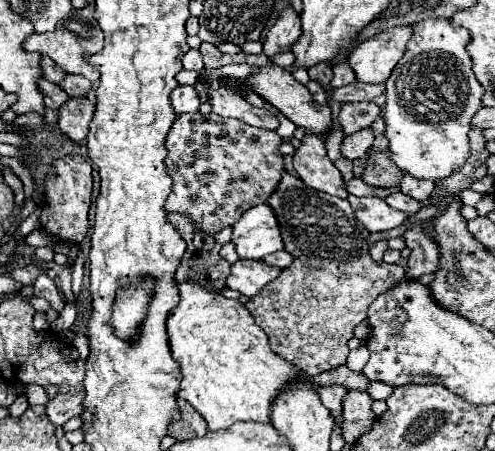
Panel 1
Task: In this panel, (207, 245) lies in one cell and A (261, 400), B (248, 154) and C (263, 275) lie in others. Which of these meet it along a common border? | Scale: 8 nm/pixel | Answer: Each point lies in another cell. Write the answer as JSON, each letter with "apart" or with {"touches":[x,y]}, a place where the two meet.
{"A":{"touches":[200,286]},"B":{"touches":[192,222]},"C":{"touches":[228,275]}}

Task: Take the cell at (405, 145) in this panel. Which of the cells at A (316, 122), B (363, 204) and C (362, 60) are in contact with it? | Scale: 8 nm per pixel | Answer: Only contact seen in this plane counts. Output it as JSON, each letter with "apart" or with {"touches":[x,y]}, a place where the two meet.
{"A":"apart","B":"apart","C":{"touches":[402,55]}}

